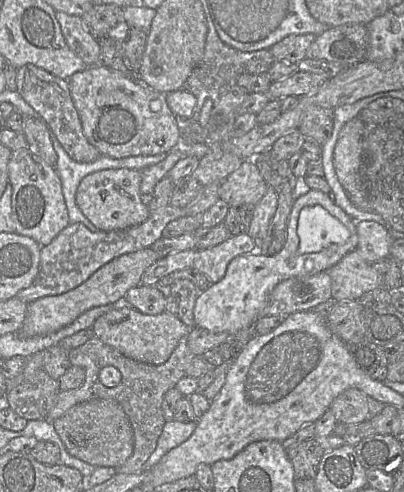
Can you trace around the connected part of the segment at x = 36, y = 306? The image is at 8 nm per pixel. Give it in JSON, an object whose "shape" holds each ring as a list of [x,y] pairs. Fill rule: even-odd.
{"shape":[[[151,247],[121,255],[100,267],[78,287],[60,295],[45,296],[28,303],[26,317],[18,334],[23,337],[51,334],[94,307],[123,303],[126,293],[140,285],[145,270],[161,258],[163,257]]]}

